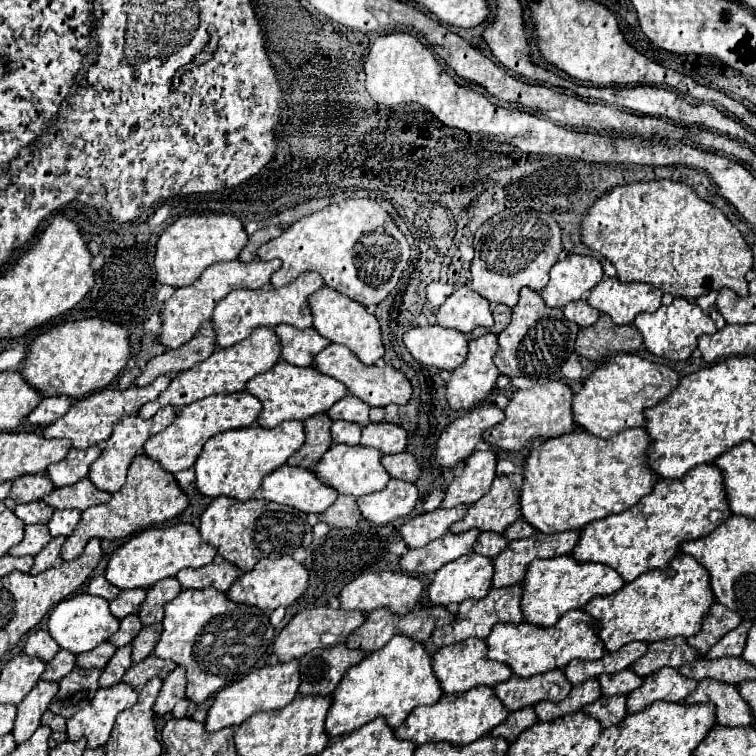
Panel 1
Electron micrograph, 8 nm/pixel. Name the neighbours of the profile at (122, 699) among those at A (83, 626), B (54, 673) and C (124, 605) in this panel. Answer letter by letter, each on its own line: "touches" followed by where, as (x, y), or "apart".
A: apart
B: apart
C: apart

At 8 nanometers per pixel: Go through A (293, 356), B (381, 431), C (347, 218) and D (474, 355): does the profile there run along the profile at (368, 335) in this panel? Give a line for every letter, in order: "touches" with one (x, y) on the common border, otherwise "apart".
A: touches (320, 335)
B: apart
C: touches (345, 294)
D: apart

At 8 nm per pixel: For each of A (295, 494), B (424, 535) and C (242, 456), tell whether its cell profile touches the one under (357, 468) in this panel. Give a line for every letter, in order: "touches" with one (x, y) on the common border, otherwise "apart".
A: touches (323, 482)
B: apart
C: apart

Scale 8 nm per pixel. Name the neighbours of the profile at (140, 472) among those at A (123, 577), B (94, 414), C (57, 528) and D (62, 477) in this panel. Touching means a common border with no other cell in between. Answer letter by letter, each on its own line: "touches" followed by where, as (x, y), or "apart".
A: touches (137, 532)
B: apart
C: touches (75, 526)
D: apart

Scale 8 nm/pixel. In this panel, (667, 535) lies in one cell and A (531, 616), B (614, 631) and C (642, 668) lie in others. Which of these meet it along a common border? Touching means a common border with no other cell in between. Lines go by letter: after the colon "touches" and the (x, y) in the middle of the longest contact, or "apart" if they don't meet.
A: touches (601, 563)
B: touches (652, 570)
C: apart

